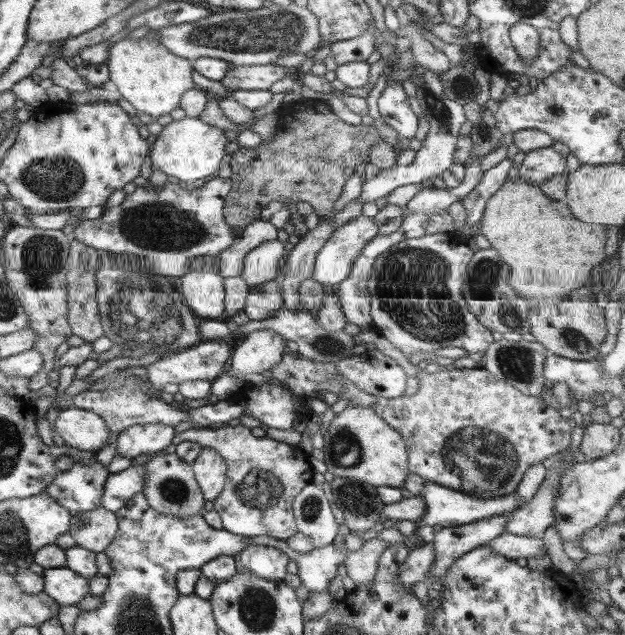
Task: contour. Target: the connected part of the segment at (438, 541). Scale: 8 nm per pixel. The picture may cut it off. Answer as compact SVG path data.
M498 513L468 524L452 525L438 530L431 542L434 559L428 574L438 578L444 576L448 566L462 554L486 545L503 534L509 513Z

